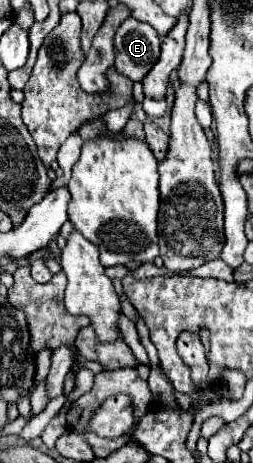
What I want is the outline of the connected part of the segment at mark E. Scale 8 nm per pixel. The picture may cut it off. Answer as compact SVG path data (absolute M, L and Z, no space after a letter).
M126 19L120 23L114 35L116 63L114 67L130 81L142 81L160 55L160 37L152 31L152 25L138 19Z

